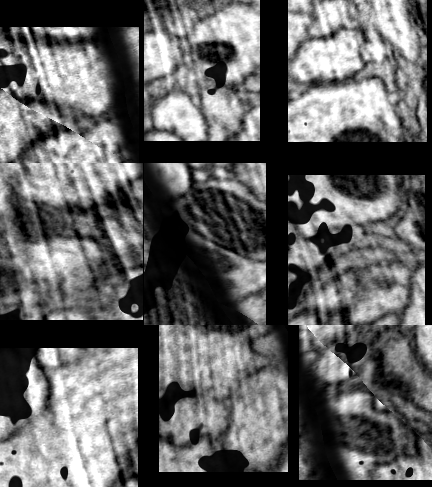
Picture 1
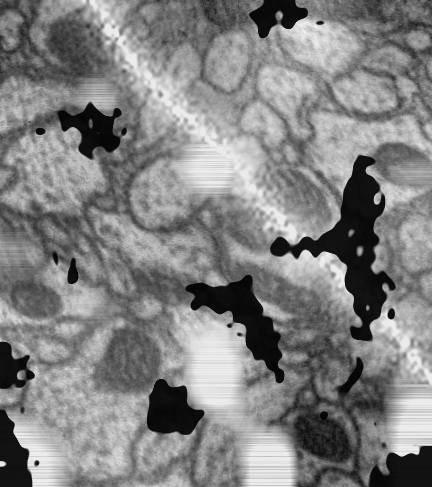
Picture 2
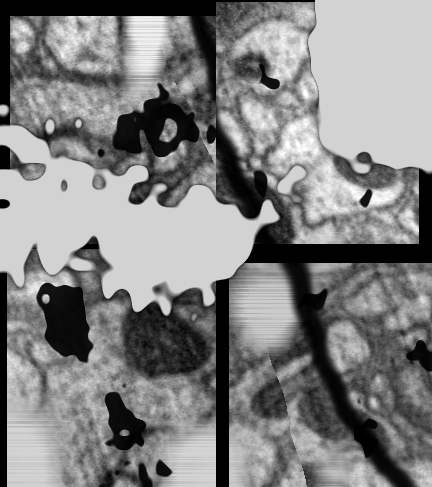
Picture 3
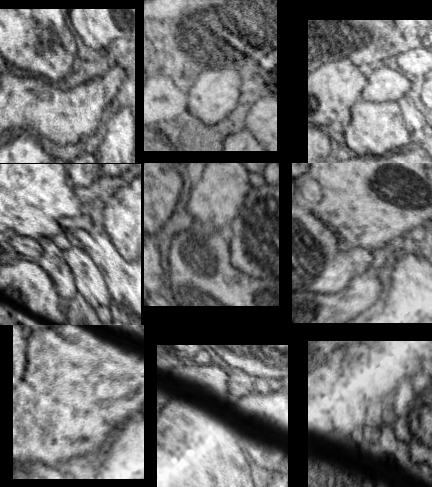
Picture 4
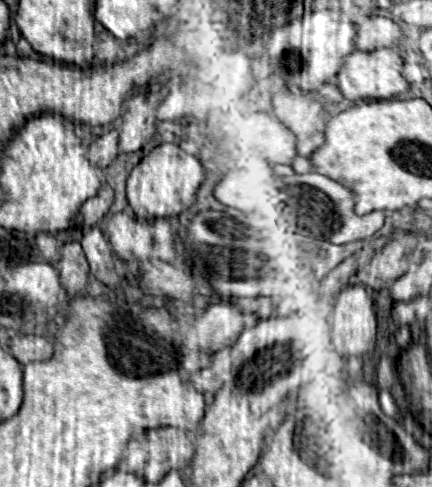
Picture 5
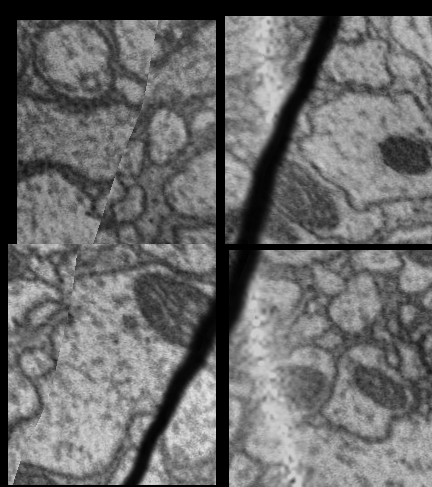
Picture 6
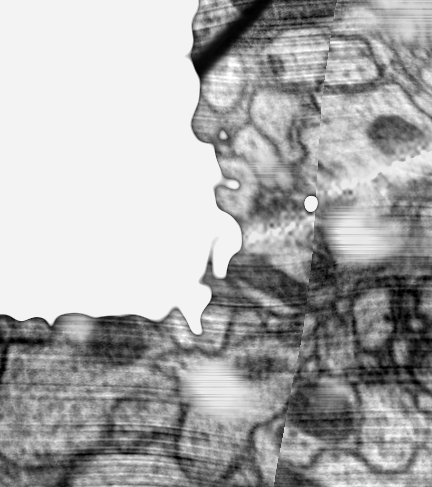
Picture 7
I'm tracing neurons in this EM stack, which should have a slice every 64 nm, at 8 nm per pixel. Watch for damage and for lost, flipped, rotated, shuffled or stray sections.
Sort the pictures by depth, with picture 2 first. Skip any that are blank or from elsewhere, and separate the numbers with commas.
2, 7, 4, 5, 3, 1, 6

